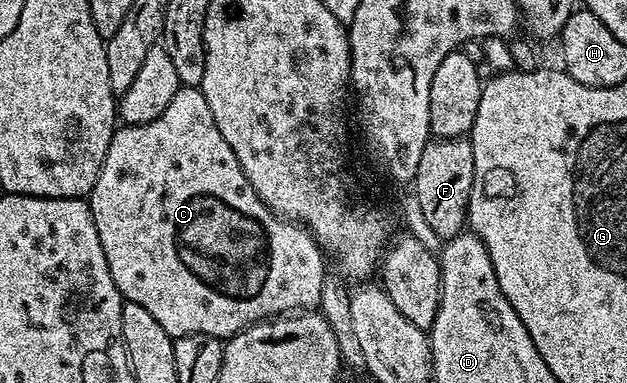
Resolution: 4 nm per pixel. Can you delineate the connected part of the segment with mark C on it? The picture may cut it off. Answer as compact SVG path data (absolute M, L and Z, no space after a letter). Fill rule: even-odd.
M179 87L178 93L172 98L172 102L168 102L164 114L160 114L160 118L152 118L152 122L148 122L147 124L122 124L121 126L115 127L112 142L108 142L108 154L104 154L104 166L96 178L94 189L90 191L88 203L90 205L90 213L92 214L92 222L96 222L96 234L100 234L100 246L104 246L104 258L108 262L108 270L112 274L112 282L116 282L123 301L144 306L144 310L148 310L148 314L152 314L152 318L156 318L156 322L160 322L160 326L164 326L164 330L169 336L212 334L213 336L229 338L238 332L243 332L243 330L250 327L250 325L263 320L278 318L283 314L294 314L299 310L314 310L319 307L317 304L321 302L322 291L326 288L327 261L324 259L322 249L319 248L318 243L314 241L314 237L310 235L310 232L306 228L300 224L287 222L283 220L282 217L274 215L274 211L259 198L256 194L256 190L252 190L252 182L248 182L244 170L240 170L240 162L236 158L236 154L232 154L232 146L228 146L228 142L224 142L224 134L220 134L220 126L216 126L216 118L212 118L212 110L208 110L208 102L204 98L201 88Z

